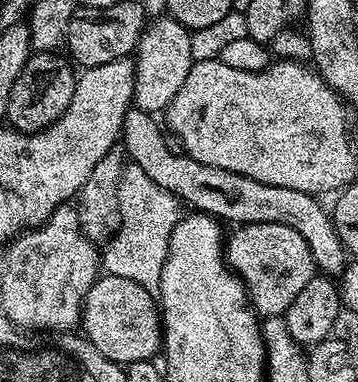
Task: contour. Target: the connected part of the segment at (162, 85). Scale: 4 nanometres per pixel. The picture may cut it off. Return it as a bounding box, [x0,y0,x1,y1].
[132,17,193,113]

